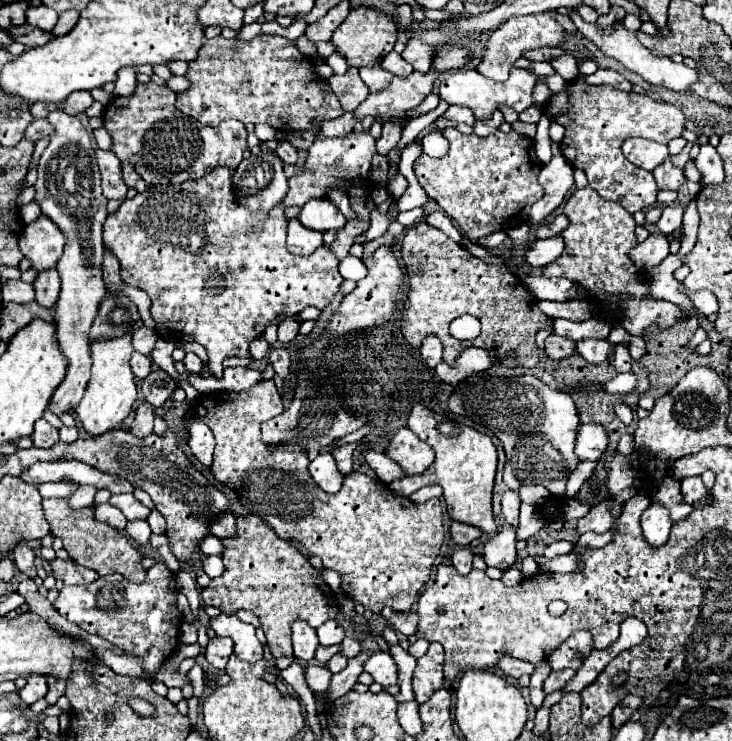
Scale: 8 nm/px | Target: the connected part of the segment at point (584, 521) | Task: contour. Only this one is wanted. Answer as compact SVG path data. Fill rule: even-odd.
M599 502L597 506L593 506L587 512L587 516L583 516L579 520L579 524L577 524L577 536L585 534L585 532L597 532L597 534L607 532L611 528L611 524L613 524L613 516L609 512L607 502Z

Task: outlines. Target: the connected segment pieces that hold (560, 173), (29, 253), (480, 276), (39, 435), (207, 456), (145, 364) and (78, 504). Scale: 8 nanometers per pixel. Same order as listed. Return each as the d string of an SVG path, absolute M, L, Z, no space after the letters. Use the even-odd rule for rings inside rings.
M551 142L553 146L553 158L549 164L543 166L539 172L539 184L543 186L545 194L541 200L537 200L529 214L529 226L537 226L545 220L547 214L551 214L567 196L569 188L573 186L573 166L563 158L559 144Z
M39 216L33 224L25 226L19 238L19 248L23 256L31 260L31 268L35 272L55 268L57 260L63 254L63 244L63 232L45 216Z
M419 222L409 228L403 238L401 258L409 274L409 292L401 316L401 332L413 348L419 348L427 334L435 334L445 346L443 360L447 364L453 364L457 354L467 346L487 350L495 364L527 368L535 368L539 364L535 334L549 328L551 320L537 308L537 298L531 296L527 286L505 266L485 264L483 260L471 256L465 246L453 242L427 222ZM461 314L473 314L481 320L479 338L461 342L449 334L449 324ZM511 352L517 352L521 360L511 360Z
M39 418L35 422L35 432L31 434L35 448L53 448L59 442L59 432L47 420Z
M191 422L191 426L189 426L189 446L191 446L195 458L203 466L211 466L215 440L213 440L211 428L205 422Z
M133 352L133 356L131 356L131 368L133 368L135 378L143 380L151 372L151 358L145 356L145 354Z
M81 486L79 492L69 498L69 506L71 506L73 510L83 510L83 508L91 506L95 492L97 492L97 488L93 488L93 486Z

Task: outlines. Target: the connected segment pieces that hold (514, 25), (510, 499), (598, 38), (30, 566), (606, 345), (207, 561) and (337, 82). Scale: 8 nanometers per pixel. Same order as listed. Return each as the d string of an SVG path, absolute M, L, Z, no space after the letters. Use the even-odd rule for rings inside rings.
M549 10L549 12L541 12L541 14L509 18L503 26L493 30L493 34L489 36L487 46L483 50L483 58L481 58L479 66L477 66L477 72L481 72L487 78L493 78L497 82L503 82L503 80L509 78L509 70L523 56L523 52L529 52L529 50L535 50L535 48L563 44L567 40L567 32L555 20L557 14L559 14L559 10Z
M507 490L501 498L501 508L503 508L503 518L507 520L507 524L517 526L519 522L519 506L521 506L521 498L517 492Z
M569 14L571 20L575 22L577 30L587 38L591 40L605 56L611 56L615 58L617 62L621 62L629 72L635 72L639 74L645 82L649 82L651 86L663 86L667 90L673 90L673 92L681 92L681 94L691 94L691 86L695 84L697 80L697 72L693 68L687 68L685 64L675 64L671 62L669 58L657 58L653 56L649 50L645 50L637 40L635 40L635 32L629 32L623 28L623 24L617 24L615 26L615 32L611 36L605 36L603 30L597 26L597 24L587 24L581 20L579 14Z
M17 544L15 548L13 548L13 562L15 562L15 566L25 574L25 576L29 576L29 578L37 578L37 570L35 570L35 564L33 564L33 560L35 560L35 554L33 554L33 550L27 546L27 544Z
M581 340L577 342L577 352L589 362L589 364L603 364L613 354L613 344L609 340Z
M205 556L203 558L203 570L209 578L217 578L219 574L223 574L225 566L223 566L221 556Z
M349 68L343 76L331 76L329 86L345 110L355 110L369 94L357 68Z

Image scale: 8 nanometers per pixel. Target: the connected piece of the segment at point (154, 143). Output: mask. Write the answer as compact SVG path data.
M155 82L149 84L137 84L135 92L127 98L113 98L103 112L105 130L113 138L113 152L121 162L129 162L135 166L135 172L149 184L149 186L161 186L161 184L181 184L187 180L203 178L211 170L219 166L227 166L229 170L235 170L239 162L243 160L243 152L247 148L247 130L245 124L239 120L225 120L219 126L211 128L201 124L199 120L187 118L185 114L179 114L175 108L177 94L169 90L167 86L157 86Z

